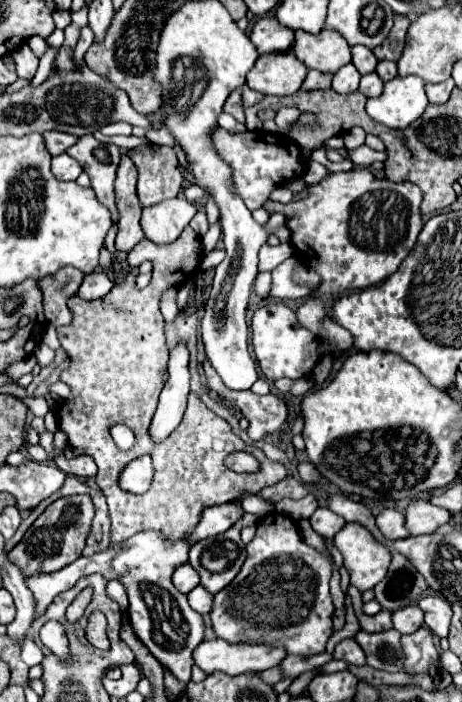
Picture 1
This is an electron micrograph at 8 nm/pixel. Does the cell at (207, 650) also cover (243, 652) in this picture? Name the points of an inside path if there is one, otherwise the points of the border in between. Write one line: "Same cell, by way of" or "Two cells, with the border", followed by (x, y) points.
Same cell, by way of (225, 650)

